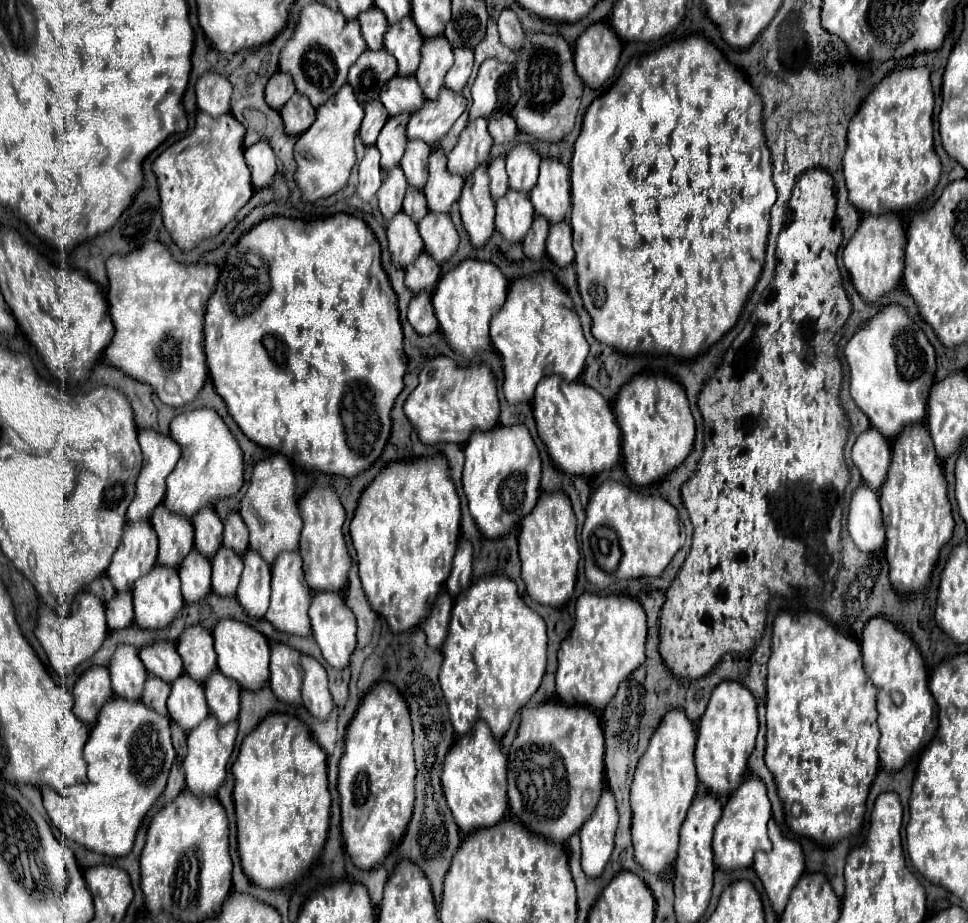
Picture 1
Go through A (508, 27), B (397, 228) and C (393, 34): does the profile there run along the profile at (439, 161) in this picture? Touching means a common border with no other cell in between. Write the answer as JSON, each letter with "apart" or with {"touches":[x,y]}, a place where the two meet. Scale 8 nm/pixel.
{"A":"apart","B":"apart","C":"apart"}

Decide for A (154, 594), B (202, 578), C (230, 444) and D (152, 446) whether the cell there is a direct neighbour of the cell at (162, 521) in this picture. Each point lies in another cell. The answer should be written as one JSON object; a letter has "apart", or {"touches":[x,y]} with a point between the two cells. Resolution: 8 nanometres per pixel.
{"A":{"touches":[166,565]},"B":{"touches":[184,556]},"C":{"touches":[175,512]},"D":{"touches":[154,510]}}

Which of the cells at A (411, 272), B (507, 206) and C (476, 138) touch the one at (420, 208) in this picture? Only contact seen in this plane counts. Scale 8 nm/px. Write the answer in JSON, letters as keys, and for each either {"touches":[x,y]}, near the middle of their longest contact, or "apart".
{"A":"apart","B":"apart","C":"apart"}

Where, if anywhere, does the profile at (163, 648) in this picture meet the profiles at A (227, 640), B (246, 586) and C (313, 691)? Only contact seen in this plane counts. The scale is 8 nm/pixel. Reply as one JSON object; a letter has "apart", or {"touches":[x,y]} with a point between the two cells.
{"A":"apart","B":"apart","C":"apart"}

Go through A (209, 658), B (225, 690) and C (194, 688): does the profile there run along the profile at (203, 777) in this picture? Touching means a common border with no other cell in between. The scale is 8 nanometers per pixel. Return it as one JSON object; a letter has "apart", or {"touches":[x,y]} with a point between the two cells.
{"A":"apart","B":{"touches":[219,723]},"C":{"touches":[199,723]}}

